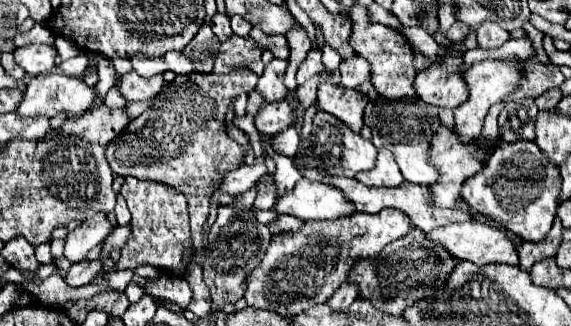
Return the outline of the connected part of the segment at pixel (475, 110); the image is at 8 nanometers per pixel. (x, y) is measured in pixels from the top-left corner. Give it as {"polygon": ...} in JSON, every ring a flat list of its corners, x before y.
{"polygon":[[502,58,502,60,482,60,482,62,476,62,472,64,466,72,464,72,464,78,470,86,470,96,468,100,454,108,454,132,458,132,458,136,464,140,464,142,470,142,472,138,478,138,480,136,480,130,482,130,482,122,490,110,492,104,498,104,498,102,504,102,516,88,520,88,522,80,526,78,526,70,524,70,524,60,518,60,518,58]]}

